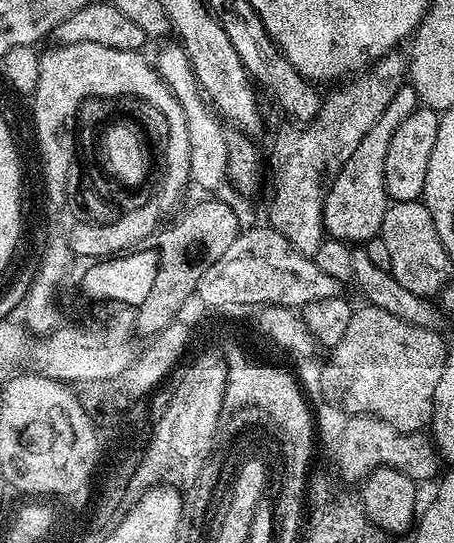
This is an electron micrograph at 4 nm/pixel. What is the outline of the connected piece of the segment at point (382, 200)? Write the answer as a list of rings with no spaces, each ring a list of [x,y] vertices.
[[[408,83],[398,84],[396,91],[391,95],[385,110],[375,125],[363,135],[363,141],[351,154],[351,159],[343,163],[339,175],[329,184],[323,207],[323,223],[326,234],[332,240],[346,243],[364,243],[378,236],[383,223],[383,215],[390,207],[389,192],[385,190],[385,164],[387,163],[387,147],[391,143],[391,135],[395,135],[395,127],[407,119],[419,108],[417,93]]]

